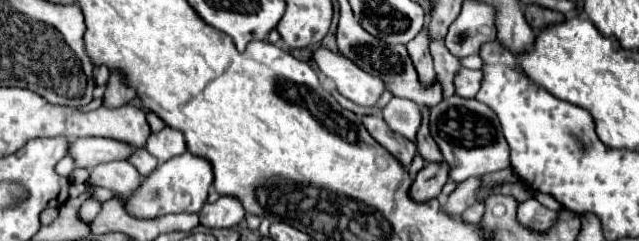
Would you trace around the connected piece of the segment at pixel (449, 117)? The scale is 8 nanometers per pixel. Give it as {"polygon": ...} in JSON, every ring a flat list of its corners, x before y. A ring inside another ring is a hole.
{"polygon":[[452,95,450,99,442,99,442,103,434,105,430,111,430,135,438,143,444,161,450,165,450,179,456,183,510,167,510,149,502,135,498,117,490,107,476,99]]}

